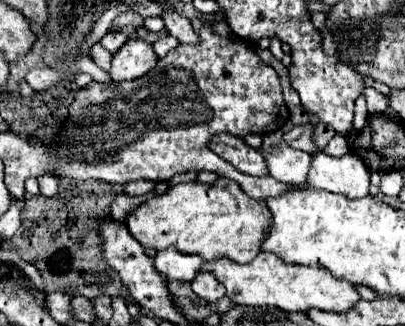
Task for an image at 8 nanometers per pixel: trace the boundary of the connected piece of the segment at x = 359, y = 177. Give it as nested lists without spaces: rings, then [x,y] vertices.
[[[319,151],[311,155],[307,187],[341,193],[349,199],[361,199],[369,195],[369,173],[365,169],[365,163],[355,153],[331,157]]]

